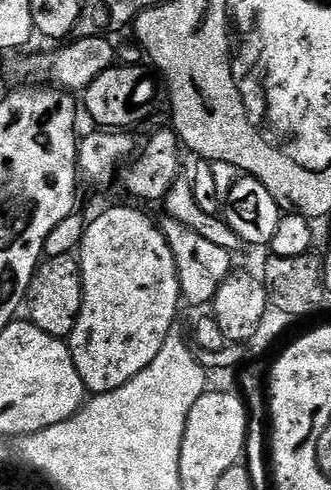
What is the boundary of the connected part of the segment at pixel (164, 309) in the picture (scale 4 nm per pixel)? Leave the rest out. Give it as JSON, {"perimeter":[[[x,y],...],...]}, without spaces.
{"perimeter":[[[113,206],[86,228],[81,238],[79,261],[83,304],[79,320],[67,339],[69,351],[86,391],[90,395],[106,394],[139,376],[139,372],[159,356],[159,348],[163,348],[167,336],[175,329],[176,322],[173,321],[177,318],[177,305],[183,302],[177,269],[160,225],[133,206]]]}

